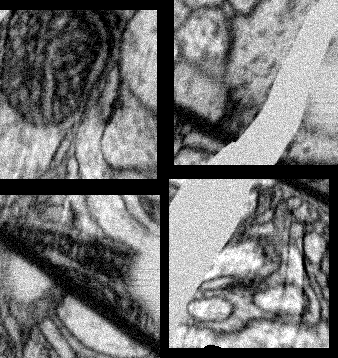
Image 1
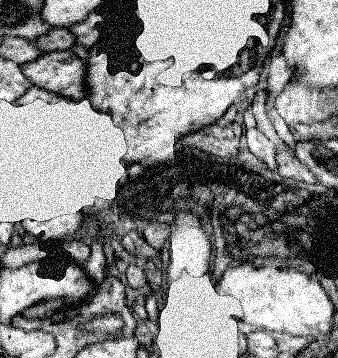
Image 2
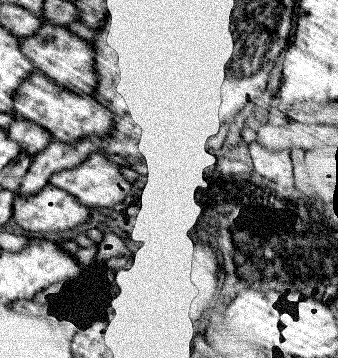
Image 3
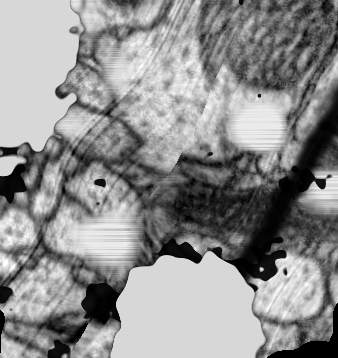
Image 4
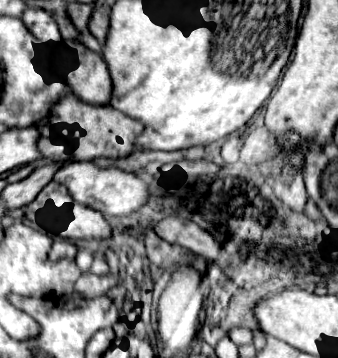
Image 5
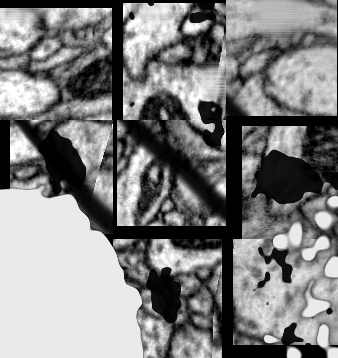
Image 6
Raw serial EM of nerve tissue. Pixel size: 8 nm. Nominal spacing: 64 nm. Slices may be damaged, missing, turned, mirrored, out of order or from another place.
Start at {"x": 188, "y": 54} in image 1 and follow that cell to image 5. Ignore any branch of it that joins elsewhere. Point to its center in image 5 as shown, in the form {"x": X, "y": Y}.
{"x": 89, "y": 76}

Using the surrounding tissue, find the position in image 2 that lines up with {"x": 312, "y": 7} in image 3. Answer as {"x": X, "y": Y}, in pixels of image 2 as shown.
{"x": 313, "y": 0}

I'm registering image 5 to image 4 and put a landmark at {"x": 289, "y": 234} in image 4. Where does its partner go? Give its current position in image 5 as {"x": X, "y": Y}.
{"x": 297, "y": 275}

